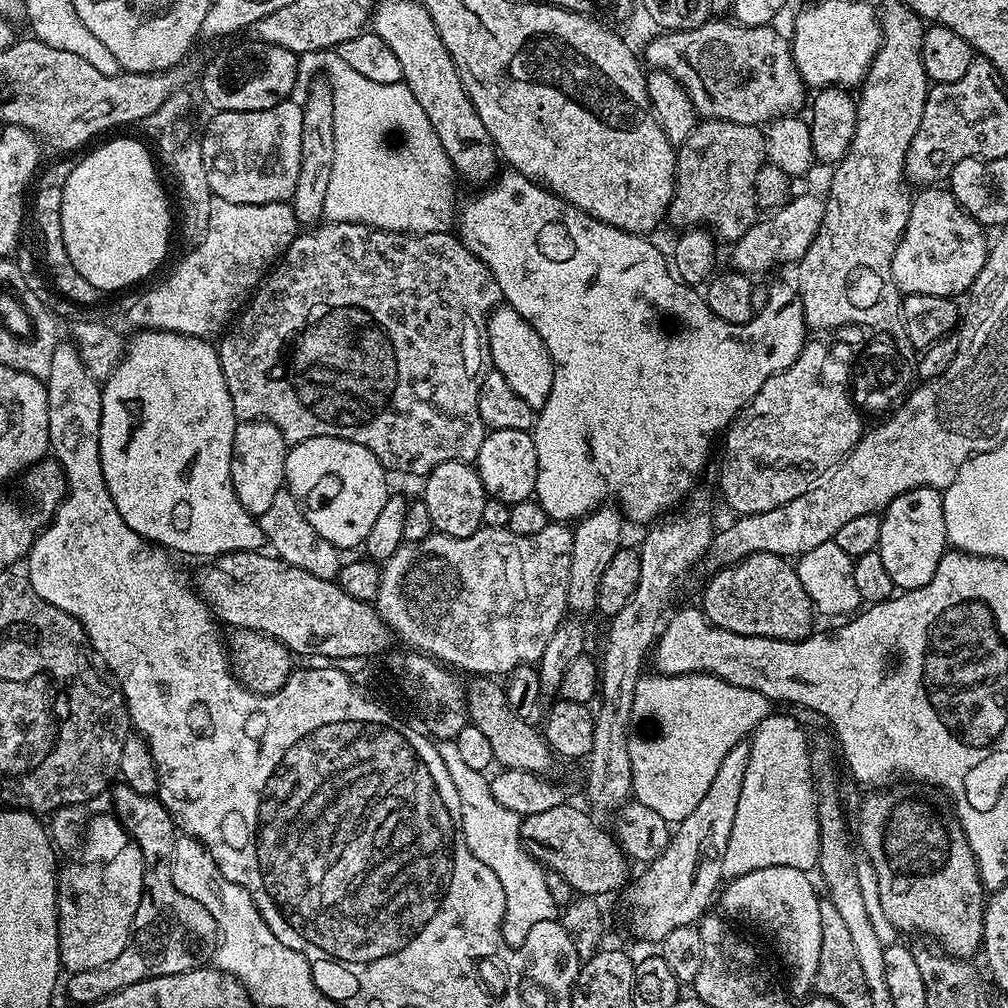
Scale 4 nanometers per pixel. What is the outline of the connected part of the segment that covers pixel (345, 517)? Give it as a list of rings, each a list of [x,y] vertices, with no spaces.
[[[323,436],[298,442],[288,449],[284,478],[287,491],[304,509],[304,517],[337,550],[363,545],[390,495],[386,470],[366,446]]]

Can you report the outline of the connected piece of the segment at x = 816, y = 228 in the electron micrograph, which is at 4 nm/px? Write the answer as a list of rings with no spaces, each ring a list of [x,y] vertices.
[[[804,192],[797,200],[796,197],[789,199],[783,207],[773,211],[769,220],[757,219],[750,226],[750,230],[746,230],[746,234],[742,234],[742,238],[738,238],[731,245],[731,267],[737,272],[757,274],[756,272],[766,272],[775,264],[782,264],[786,260],[799,262],[806,250],[810,250],[810,242],[814,242],[820,232],[824,201],[823,195],[815,196],[812,192]]]

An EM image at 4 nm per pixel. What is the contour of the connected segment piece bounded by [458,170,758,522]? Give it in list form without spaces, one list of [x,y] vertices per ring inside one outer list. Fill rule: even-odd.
[[[515,170],[497,175],[494,183],[481,192],[484,192],[481,196],[472,196],[465,204],[463,201],[462,211],[458,216],[460,241],[490,270],[490,274],[500,287],[503,303],[516,313],[522,314],[522,318],[526,318],[526,322],[534,326],[538,339],[544,343],[544,349],[552,359],[550,398],[539,409],[534,427],[531,429],[534,450],[538,450],[535,499],[540,501],[542,510],[546,510],[549,521],[552,522],[579,521],[588,513],[595,512],[605,502],[611,501],[608,500],[611,496],[620,499],[619,507],[629,517],[632,515],[636,520],[655,521],[661,514],[675,509],[675,504],[684,495],[687,497],[693,491],[691,488],[695,486],[696,479],[703,474],[704,467],[708,464],[708,455],[712,452],[712,439],[715,438],[716,432],[723,433],[735,420],[737,413],[745,407],[748,402],[748,386],[758,390],[756,354],[750,356],[748,352],[748,336],[740,336],[740,324],[731,324],[718,318],[718,314],[710,310],[707,299],[701,293],[700,296],[696,293],[699,291],[695,287],[677,278],[665,253],[663,256],[648,241],[651,239],[647,235],[635,236],[633,232],[603,224],[588,212],[567,204],[535,180],[529,180]]]

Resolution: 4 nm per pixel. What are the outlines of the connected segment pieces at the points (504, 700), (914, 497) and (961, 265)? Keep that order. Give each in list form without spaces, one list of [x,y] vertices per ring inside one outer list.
[[[492,678],[473,679],[472,685],[467,685],[466,699],[468,702],[468,719],[471,724],[482,730],[482,735],[494,749],[494,761],[501,769],[513,768],[523,772],[548,774],[554,761],[554,753],[539,731],[528,725],[529,721],[510,706],[508,693],[503,687],[496,685]]]
[[[915,488],[890,502],[880,516],[882,534],[878,549],[882,562],[897,589],[926,586],[938,570],[938,562],[949,547],[941,489]]]
[[[928,186],[923,190],[917,191],[915,193],[914,199],[912,201],[912,209],[910,210],[910,218],[906,222],[906,230],[902,234],[902,238],[898,242],[896,247],[896,253],[894,254],[894,262],[892,263],[892,273],[896,279],[896,287],[900,289],[901,293],[904,294],[938,294],[939,296],[951,296],[953,298],[959,297],[959,292],[967,293],[971,289],[972,284],[978,278],[978,274],[982,270],[982,266],[986,262],[988,257],[988,249],[990,247],[989,237],[984,237],[984,232],[986,232],[985,225],[979,224],[968,211],[965,210],[962,205],[954,199],[951,191],[945,190],[943,192],[943,187],[940,186]]]

